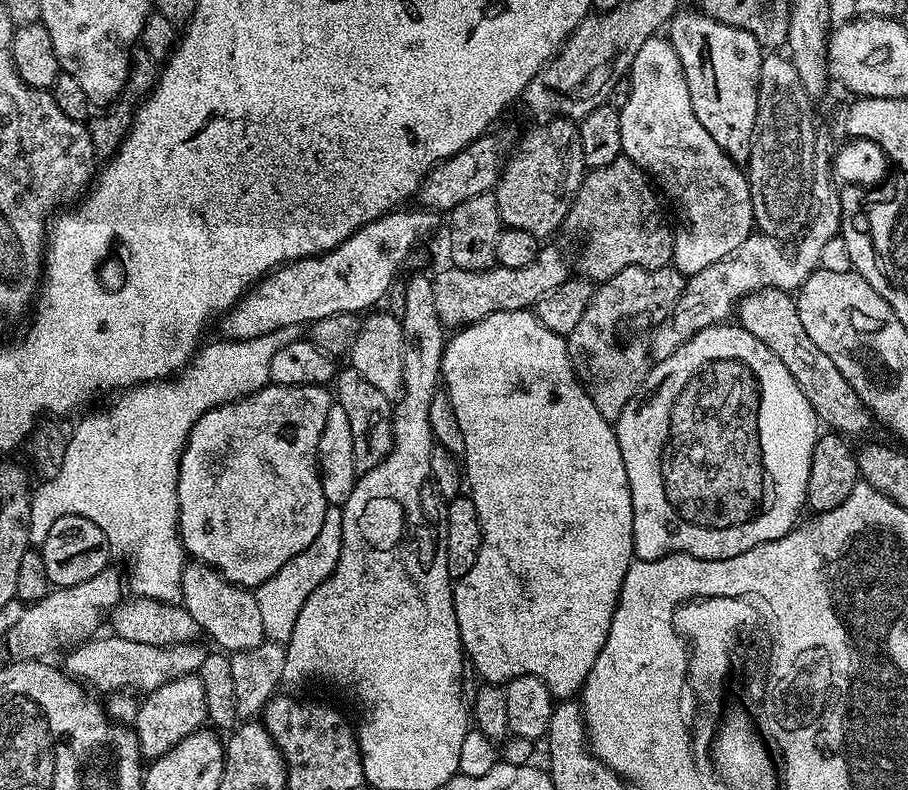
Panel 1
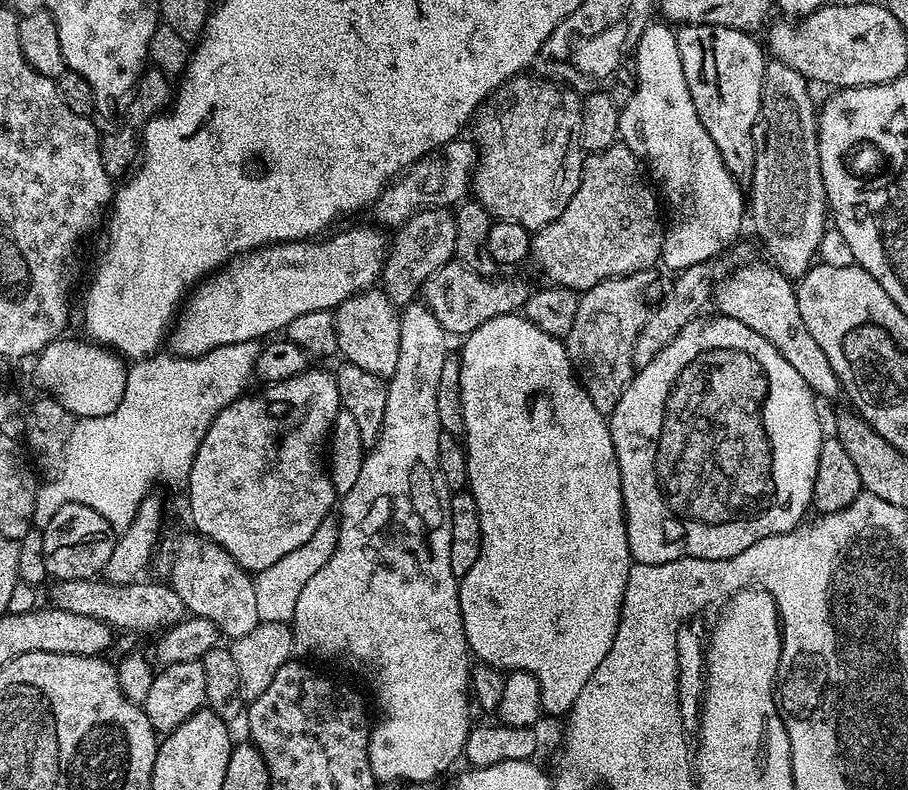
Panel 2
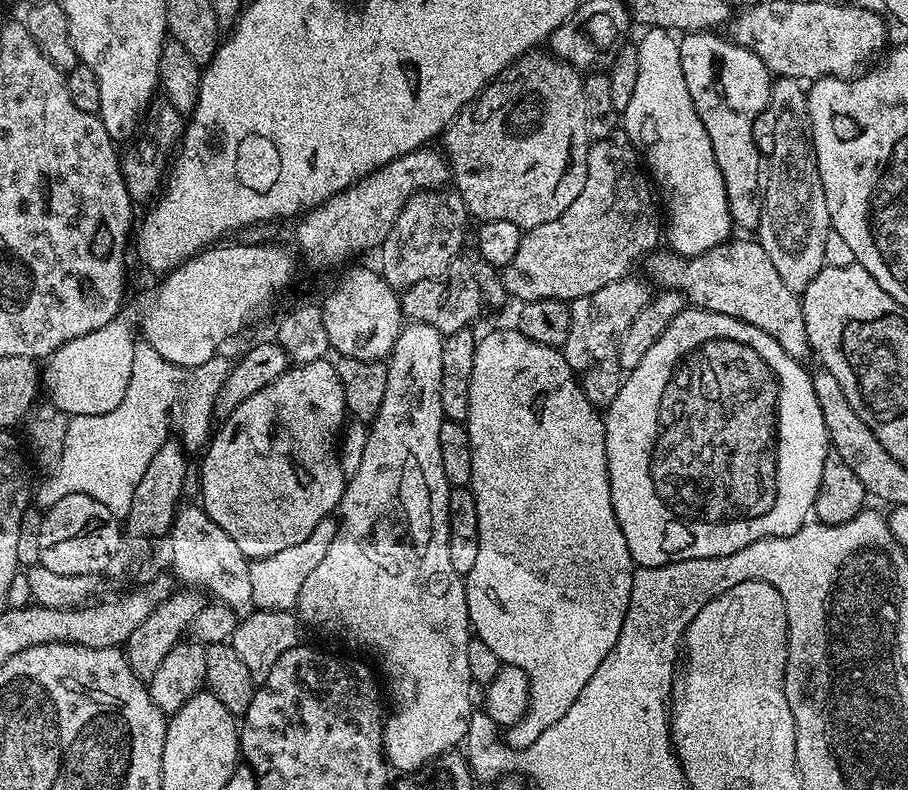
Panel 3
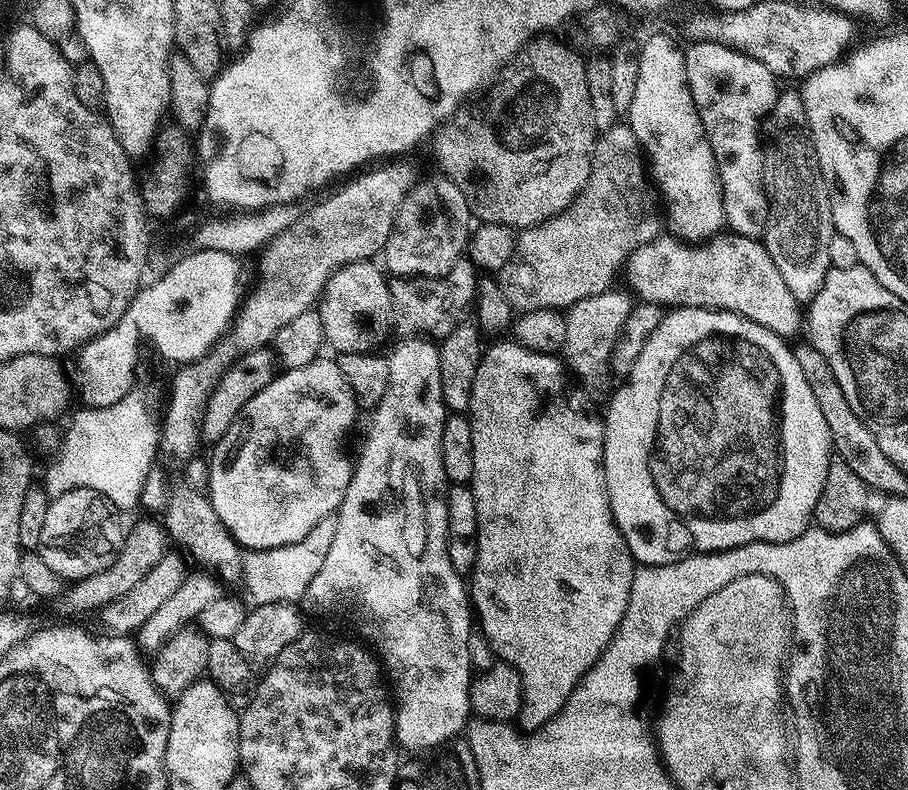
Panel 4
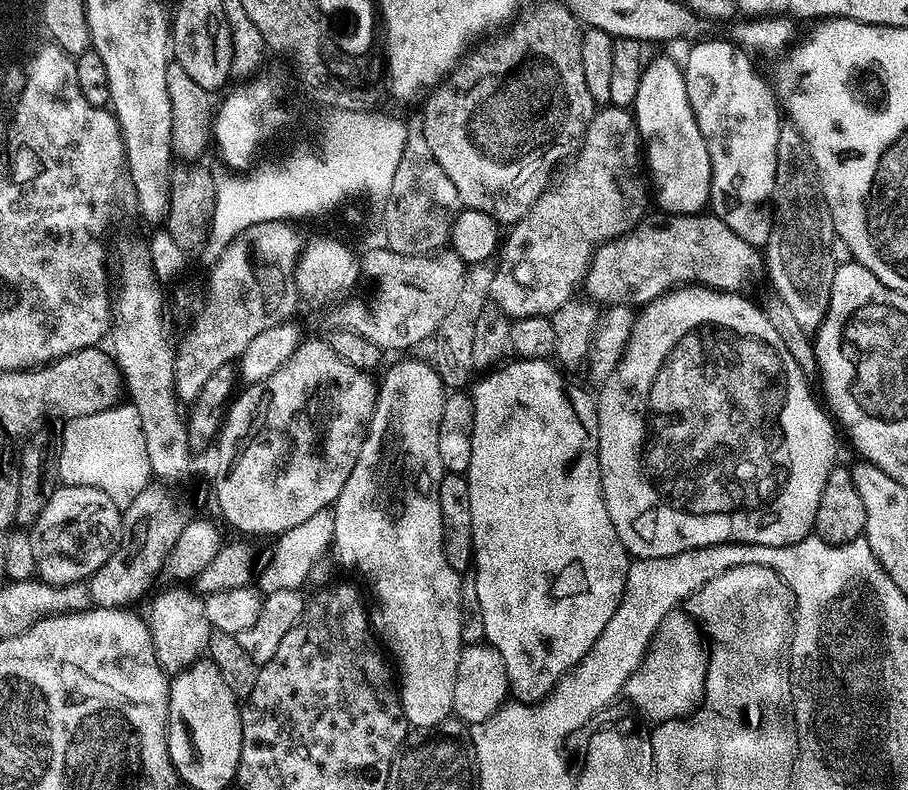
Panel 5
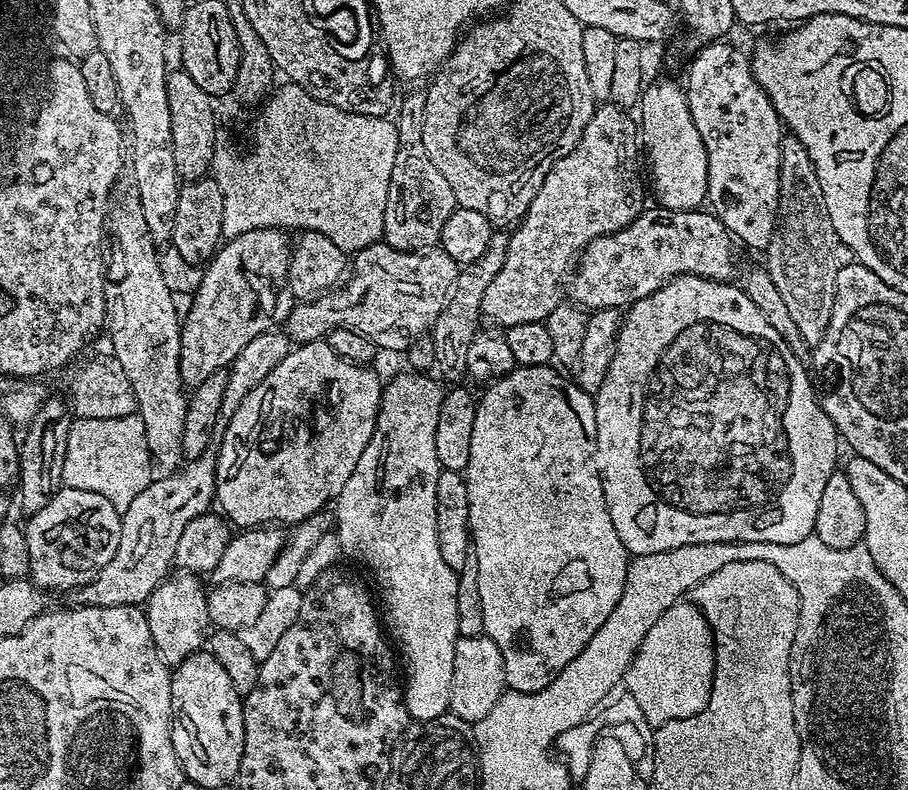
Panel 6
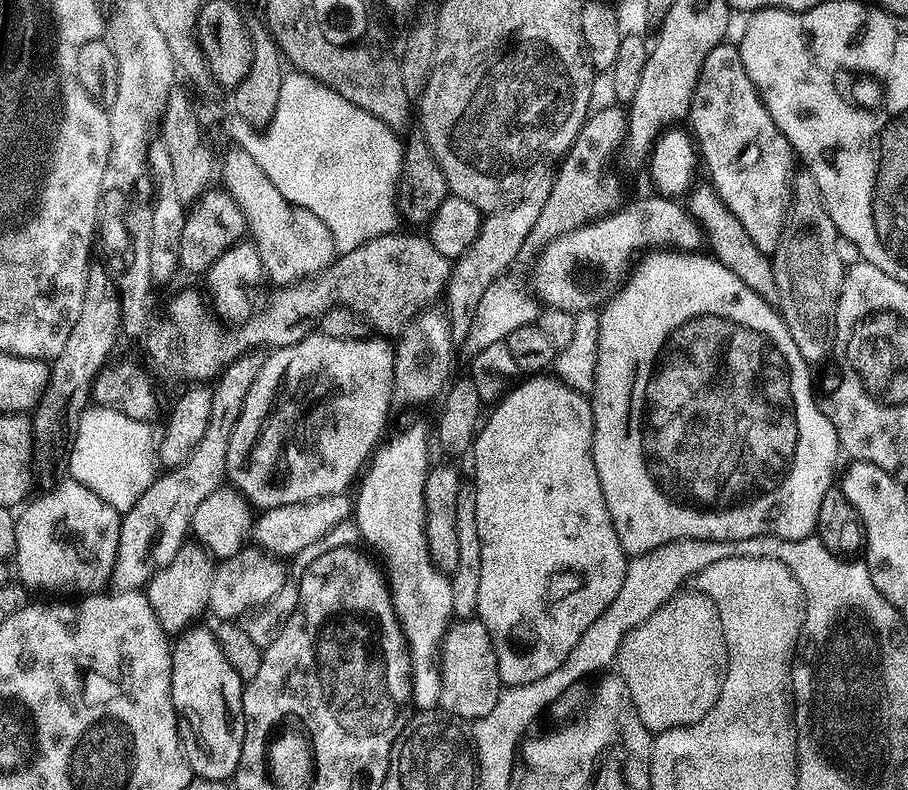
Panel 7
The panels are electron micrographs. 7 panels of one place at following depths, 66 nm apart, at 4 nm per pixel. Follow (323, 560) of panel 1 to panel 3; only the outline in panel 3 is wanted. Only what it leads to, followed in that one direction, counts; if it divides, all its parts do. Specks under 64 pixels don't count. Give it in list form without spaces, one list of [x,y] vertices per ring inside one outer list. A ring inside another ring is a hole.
[[[335,515],[322,518],[308,537],[298,546],[286,546],[286,550],[278,550],[278,554],[261,556],[249,563],[250,594],[252,603],[257,609],[265,608],[271,612],[286,612],[296,607],[296,599],[302,590],[306,578],[322,563],[322,557],[330,550],[330,542],[336,537],[338,520]]]

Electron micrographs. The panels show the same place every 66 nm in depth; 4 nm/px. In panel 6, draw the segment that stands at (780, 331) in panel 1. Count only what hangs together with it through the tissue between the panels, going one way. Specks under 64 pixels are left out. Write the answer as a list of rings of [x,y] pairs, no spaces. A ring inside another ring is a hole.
[[[648,206],[638,218],[634,218],[630,226],[590,242],[588,247],[580,253],[580,262],[570,277],[570,296],[579,307],[585,310],[597,308],[624,310],[642,298],[653,296],[663,284],[669,284],[678,276],[701,276],[707,280],[728,282],[733,279],[732,271],[736,268],[736,256],[732,253],[732,244],[734,245],[732,233],[711,211],[687,212]]]

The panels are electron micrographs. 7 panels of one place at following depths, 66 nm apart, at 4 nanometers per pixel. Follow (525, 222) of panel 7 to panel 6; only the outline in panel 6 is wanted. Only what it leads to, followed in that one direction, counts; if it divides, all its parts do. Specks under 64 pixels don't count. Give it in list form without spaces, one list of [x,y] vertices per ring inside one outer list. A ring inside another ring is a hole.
[[[493,235],[486,254],[482,254],[482,258],[478,258],[473,264],[465,264],[460,268],[451,301],[446,306],[446,310],[442,310],[438,322],[432,327],[430,338],[436,342],[434,364],[436,368],[440,367],[441,374],[439,373],[439,375],[445,381],[448,379],[452,380],[448,382],[460,382],[463,381],[460,379],[465,379],[468,370],[466,357],[470,355],[470,342],[474,342],[477,331],[481,327],[482,298],[490,287],[490,282],[494,282],[494,274],[498,274],[502,270],[502,262],[506,258],[508,250],[508,239],[507,235]]]

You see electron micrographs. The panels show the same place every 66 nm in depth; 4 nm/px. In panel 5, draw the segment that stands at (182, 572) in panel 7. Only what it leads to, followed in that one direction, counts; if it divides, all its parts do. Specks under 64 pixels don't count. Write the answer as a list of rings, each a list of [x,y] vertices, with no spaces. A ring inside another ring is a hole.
[[[176,586],[165,596],[160,596],[146,612],[146,623],[152,631],[152,641],[158,662],[166,674],[179,674],[187,671],[196,660],[207,653],[213,627],[206,618],[204,601],[184,586]]]

